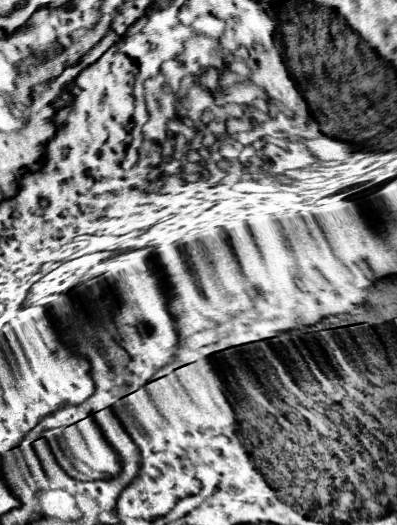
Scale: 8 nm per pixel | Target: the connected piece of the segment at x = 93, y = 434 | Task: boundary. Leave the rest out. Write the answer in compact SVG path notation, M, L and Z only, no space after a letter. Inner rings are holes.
M92 416L80 420L80 422L76 422L76 424L68 426L68 428L60 428L60 430L62 430L62 434L58 438L60 452L54 454L54 458L68 476L72 476L76 480L94 480L94 478L86 476L86 470L88 472L94 470L98 474L108 474L108 476L116 476L120 472L120 462L116 462L116 452L112 450L112 446L108 446L108 442L104 442L104 436L100 434L100 428L96 426ZM74 464L84 464L86 468L76 470Z

